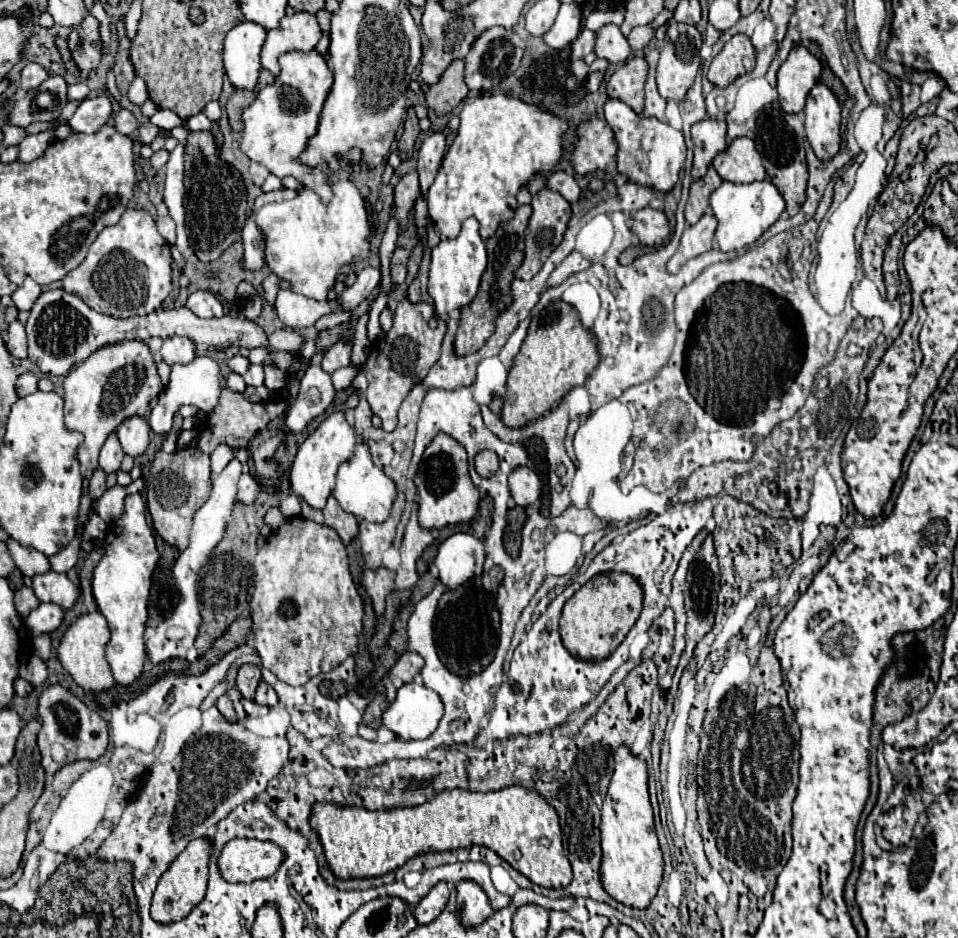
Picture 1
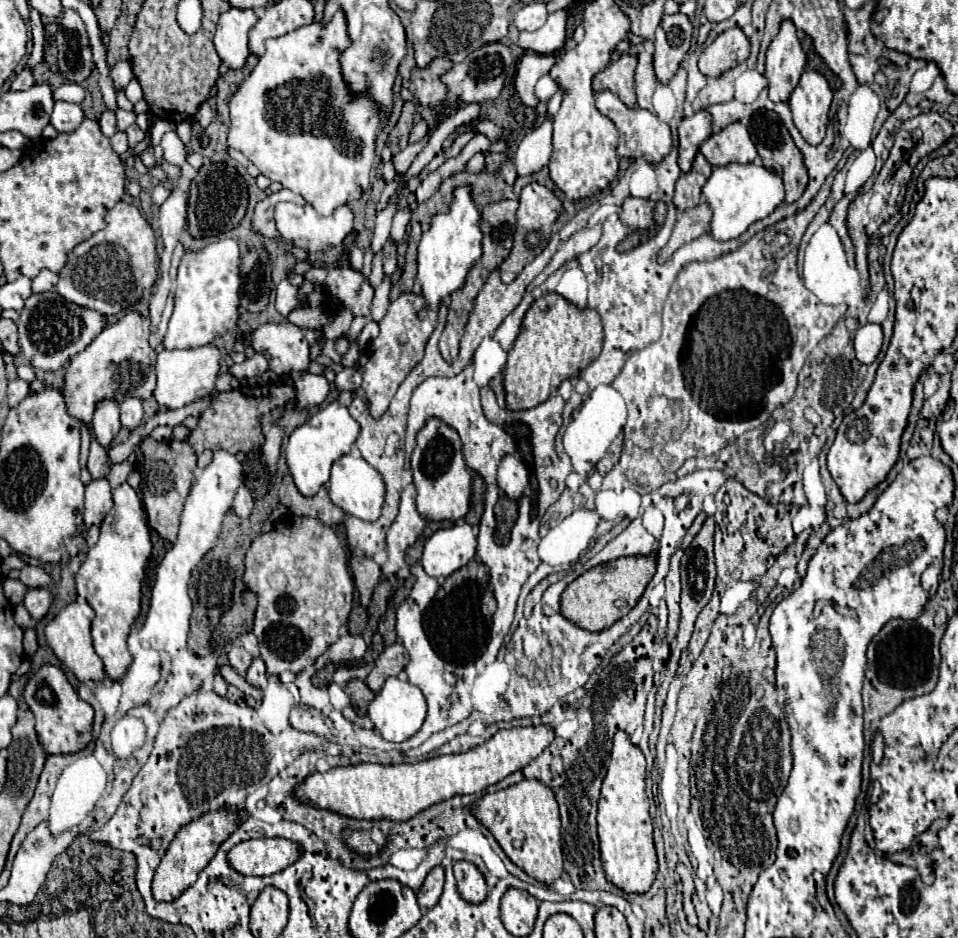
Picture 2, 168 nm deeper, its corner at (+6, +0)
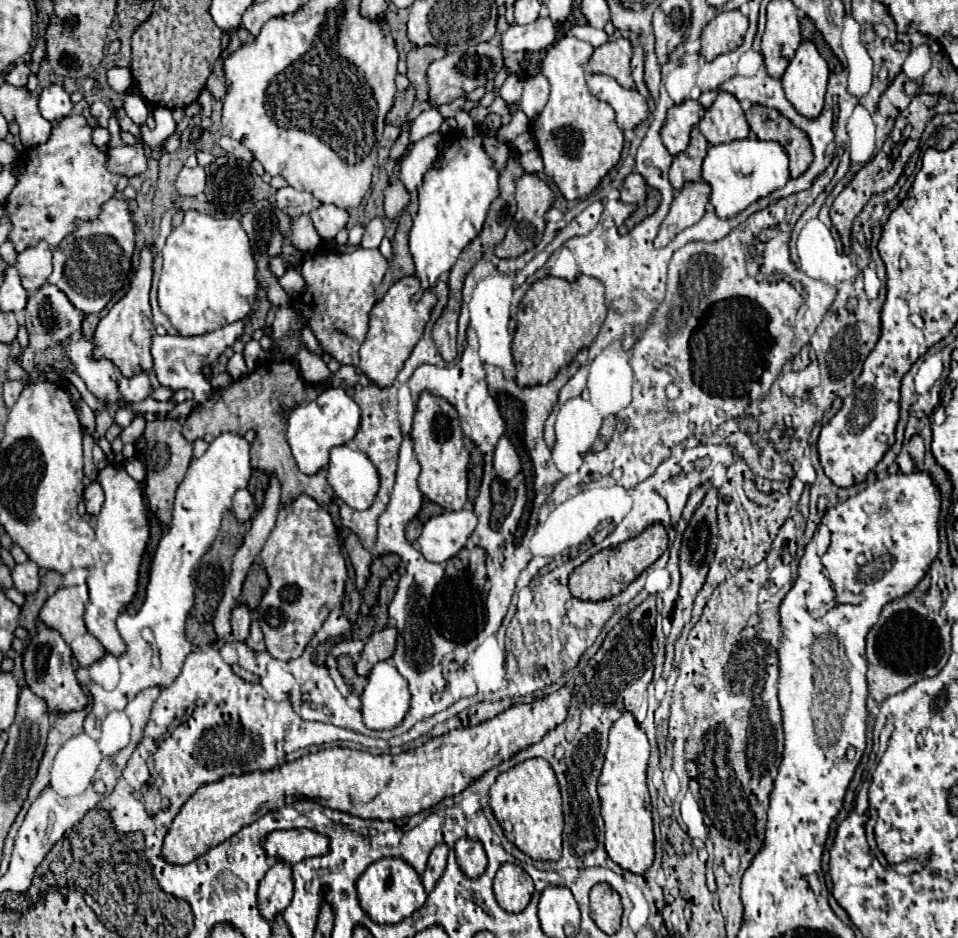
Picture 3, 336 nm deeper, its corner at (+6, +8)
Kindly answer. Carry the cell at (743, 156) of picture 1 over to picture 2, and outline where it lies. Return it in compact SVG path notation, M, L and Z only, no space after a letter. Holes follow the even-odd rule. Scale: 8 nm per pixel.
M734 122L728 128L712 134L702 146L700 152L712 166L726 164L750 164L756 160L756 146L750 140L750 134L744 124Z

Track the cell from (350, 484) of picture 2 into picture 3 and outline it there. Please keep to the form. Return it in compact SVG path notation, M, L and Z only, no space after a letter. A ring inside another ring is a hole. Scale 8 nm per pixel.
M348 446L330 450L328 484L334 494L354 510L370 508L380 488L378 472L370 458Z

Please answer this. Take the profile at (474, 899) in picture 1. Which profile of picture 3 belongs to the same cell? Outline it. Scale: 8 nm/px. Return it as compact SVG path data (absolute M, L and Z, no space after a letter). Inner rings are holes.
M460 838L456 842L456 858L460 868L464 868L464 872L468 872L468 876L480 876L480 872L484 872L488 860L486 860L486 852L480 840L472 840L472 838Z

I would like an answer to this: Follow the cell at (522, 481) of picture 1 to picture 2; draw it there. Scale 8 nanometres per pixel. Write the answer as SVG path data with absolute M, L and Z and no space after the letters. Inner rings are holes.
M504 456L498 466L498 486L510 500L518 500L528 486L528 470L516 456Z

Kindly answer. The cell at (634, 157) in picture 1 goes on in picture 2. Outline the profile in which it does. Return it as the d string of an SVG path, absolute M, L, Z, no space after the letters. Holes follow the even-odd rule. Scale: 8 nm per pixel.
M604 90L604 92L598 92L596 94L596 108L600 114L608 116L618 134L620 134L620 142L618 142L618 156L620 158L630 158L630 160L646 160L652 168L662 162L670 150L672 150L672 134L670 134L670 128L668 124L660 122L652 112L648 110L642 110L642 108L628 108L616 94Z

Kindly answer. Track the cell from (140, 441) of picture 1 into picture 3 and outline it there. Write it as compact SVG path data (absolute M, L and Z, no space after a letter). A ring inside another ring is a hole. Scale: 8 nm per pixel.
M144 370L132 378L120 380L120 394L128 402L142 402L150 394L150 390L152 390L152 386L148 380L148 372L144 372Z

